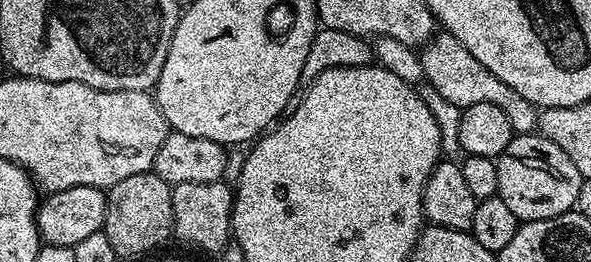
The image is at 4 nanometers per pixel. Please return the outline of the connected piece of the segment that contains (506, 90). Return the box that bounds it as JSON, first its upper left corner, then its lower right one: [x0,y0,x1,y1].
[418,32,539,134]

